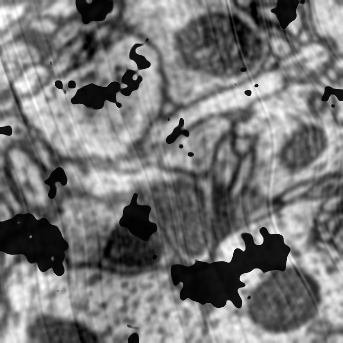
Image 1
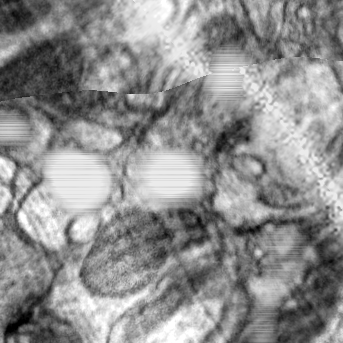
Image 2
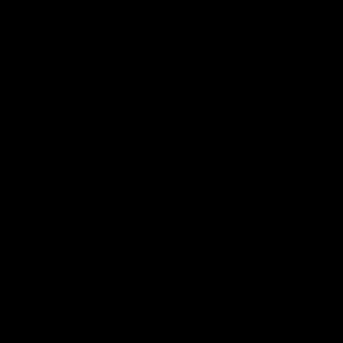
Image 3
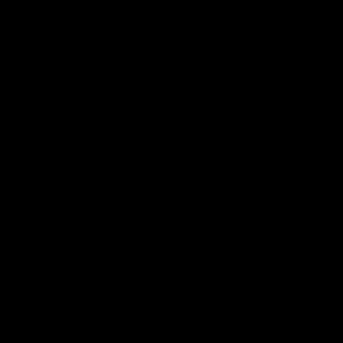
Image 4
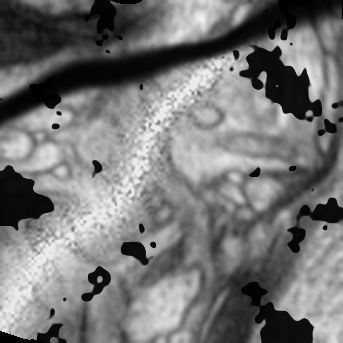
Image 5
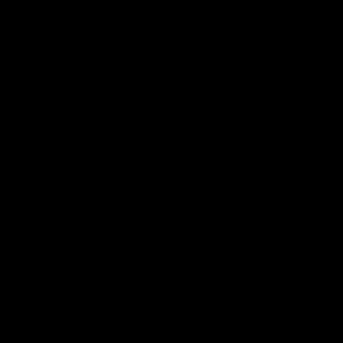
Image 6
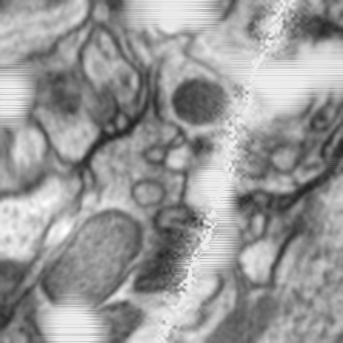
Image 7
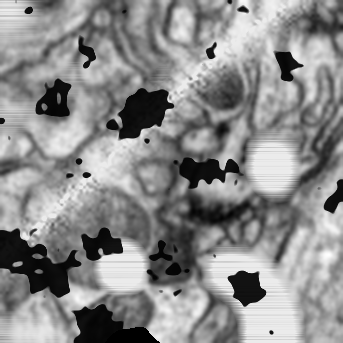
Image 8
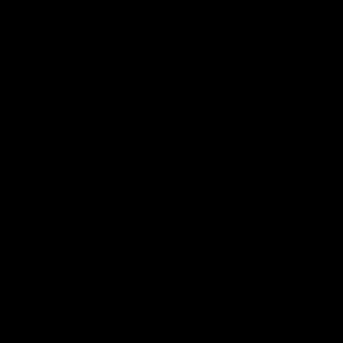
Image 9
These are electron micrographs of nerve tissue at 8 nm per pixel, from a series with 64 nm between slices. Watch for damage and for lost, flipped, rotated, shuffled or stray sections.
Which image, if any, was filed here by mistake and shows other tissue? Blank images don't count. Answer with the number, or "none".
1

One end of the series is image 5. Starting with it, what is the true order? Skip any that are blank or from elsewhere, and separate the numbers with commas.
5, 2, 7, 8

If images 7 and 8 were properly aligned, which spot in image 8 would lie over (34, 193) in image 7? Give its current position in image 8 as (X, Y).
(10, 175)

